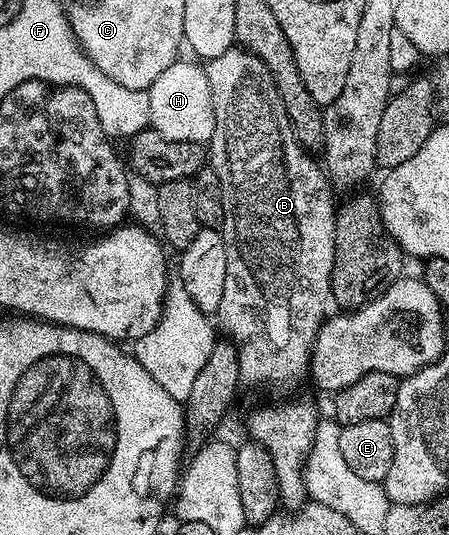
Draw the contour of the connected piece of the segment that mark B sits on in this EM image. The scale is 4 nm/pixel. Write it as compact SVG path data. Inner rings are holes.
M233 46L221 54L221 58L213 58L206 61L203 68L205 78L209 82L209 94L213 98L213 118L215 129L213 138L209 142L209 167L221 178L221 194L223 195L223 241L225 242L225 290L221 290L221 306L217 313L218 327L224 328L226 339L234 344L239 355L239 379L247 384L291 384L295 376L308 371L311 351L315 345L315 339L319 328L323 325L329 309L327 304L332 303L331 275L333 274L333 262L335 261L335 210L337 207L336 193L333 185L320 161L315 160L310 151L300 144L295 137L295 131L291 125L289 114L281 102L281 94L271 77L271 71L258 60L252 52L242 46Z

